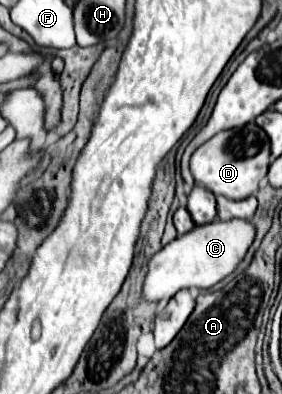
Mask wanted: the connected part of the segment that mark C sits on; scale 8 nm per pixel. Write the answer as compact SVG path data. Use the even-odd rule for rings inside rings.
M216 219L212 221L212 225L194 227L188 235L178 235L148 261L148 273L142 283L142 299L146 303L164 303L180 289L210 289L236 269L252 241L254 227L250 221Z

